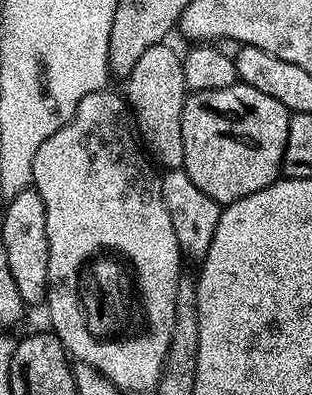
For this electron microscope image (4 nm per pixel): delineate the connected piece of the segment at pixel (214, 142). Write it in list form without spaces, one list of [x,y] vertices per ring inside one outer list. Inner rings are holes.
[[[242,83],[221,87],[221,91],[191,93],[181,115],[185,145],[182,169],[220,206],[245,199],[245,195],[253,195],[253,191],[280,180],[291,115],[285,103],[277,103],[257,87]]]

